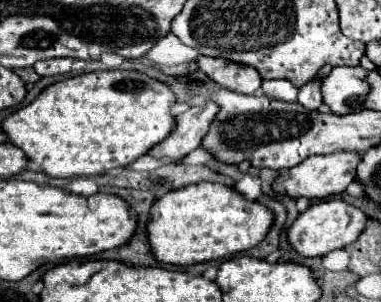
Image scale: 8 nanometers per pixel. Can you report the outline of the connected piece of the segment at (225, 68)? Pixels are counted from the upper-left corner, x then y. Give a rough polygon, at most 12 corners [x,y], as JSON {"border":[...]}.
{"border":[[201,56],[199,68],[233,92],[253,94],[263,80],[253,66]]}

